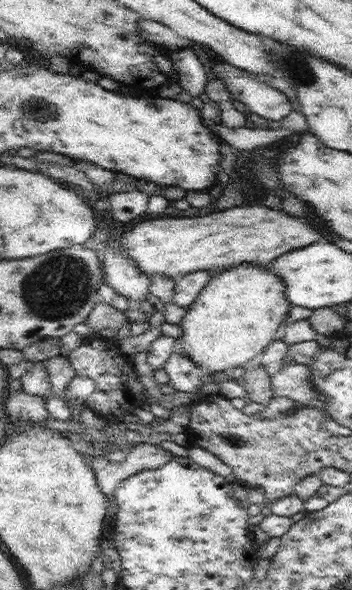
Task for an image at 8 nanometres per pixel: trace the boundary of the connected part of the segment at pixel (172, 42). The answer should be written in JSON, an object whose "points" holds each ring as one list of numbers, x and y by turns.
{"points":[[142,19,141,26,144,40,150,40,152,44,167,50,184,50,196,44,178,31,175,31,171,26,154,19]]}

